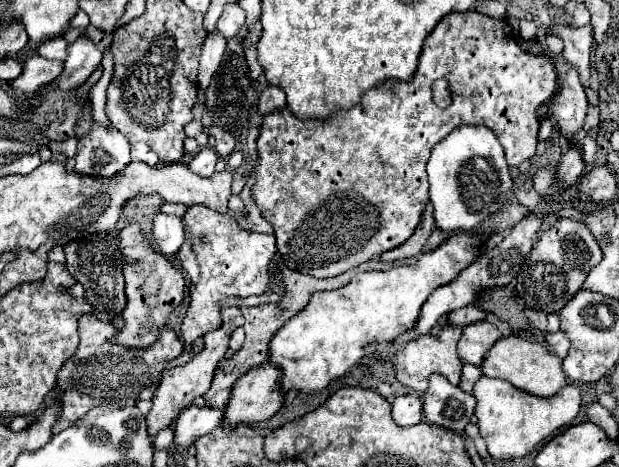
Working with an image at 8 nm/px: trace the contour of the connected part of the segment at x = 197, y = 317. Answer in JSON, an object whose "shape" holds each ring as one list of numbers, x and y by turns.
{"shape":[[191,206,185,216,185,242,173,256,177,268,189,278,191,304,181,324,181,340,193,344,199,336,221,326,219,302,227,296,265,294,271,284,271,260,277,252,273,234,245,232,229,214,213,212,205,206]]}

